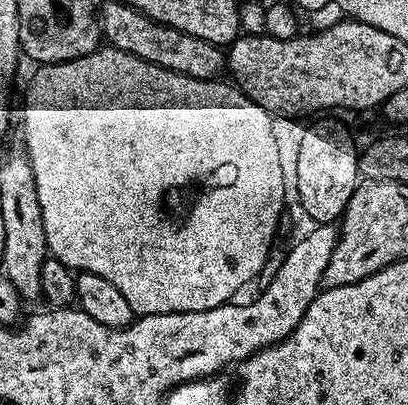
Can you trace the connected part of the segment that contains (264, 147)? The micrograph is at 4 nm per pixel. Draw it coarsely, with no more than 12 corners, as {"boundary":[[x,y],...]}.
{"boundary":[[111,48],[24,106],[48,252],[133,315],[229,305],[273,115]]}

